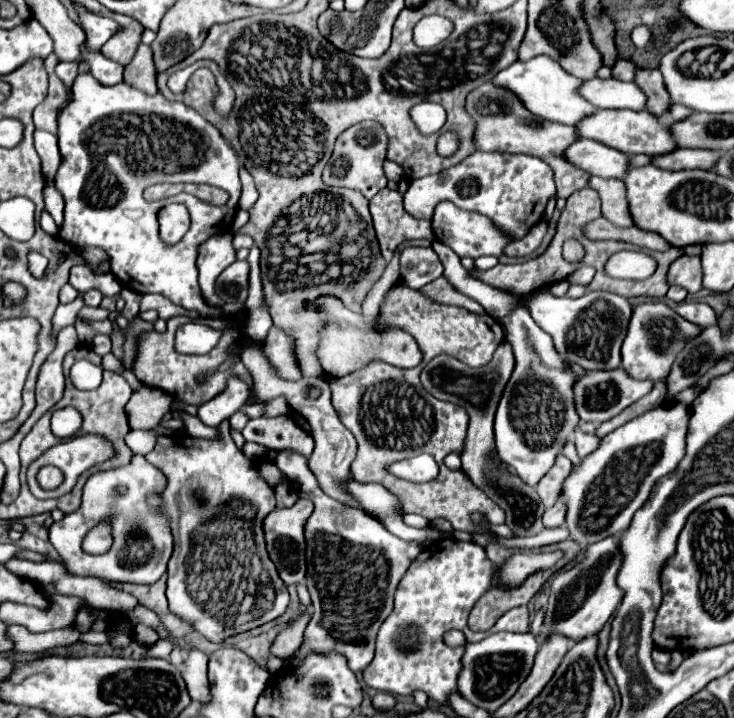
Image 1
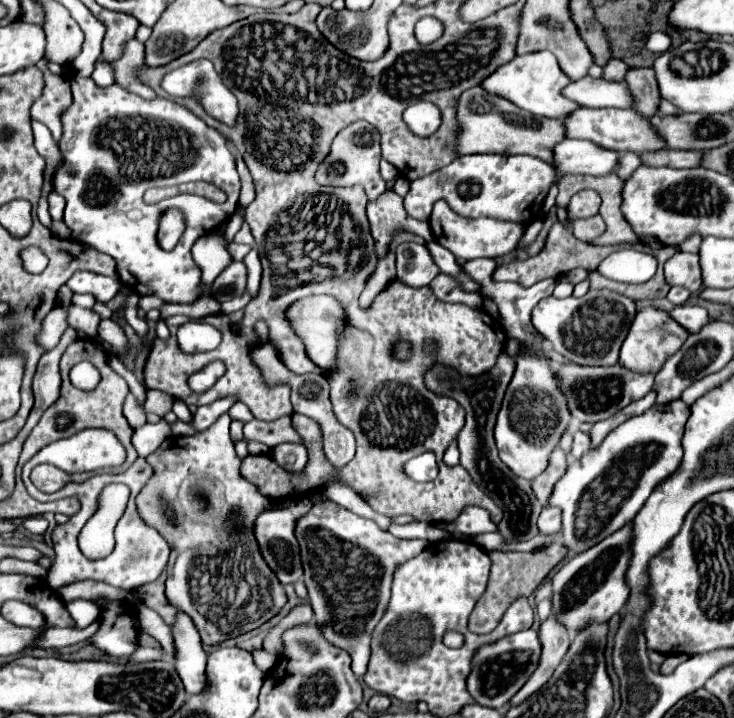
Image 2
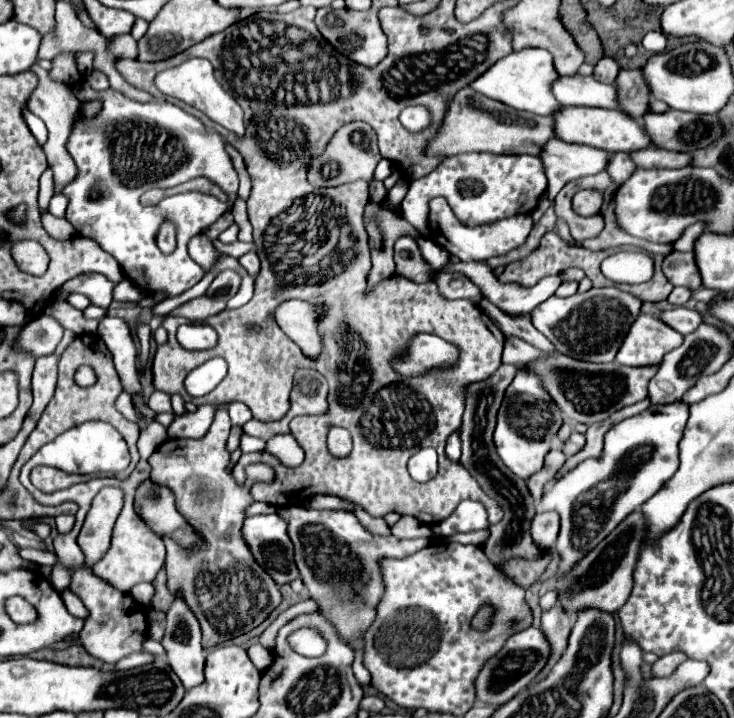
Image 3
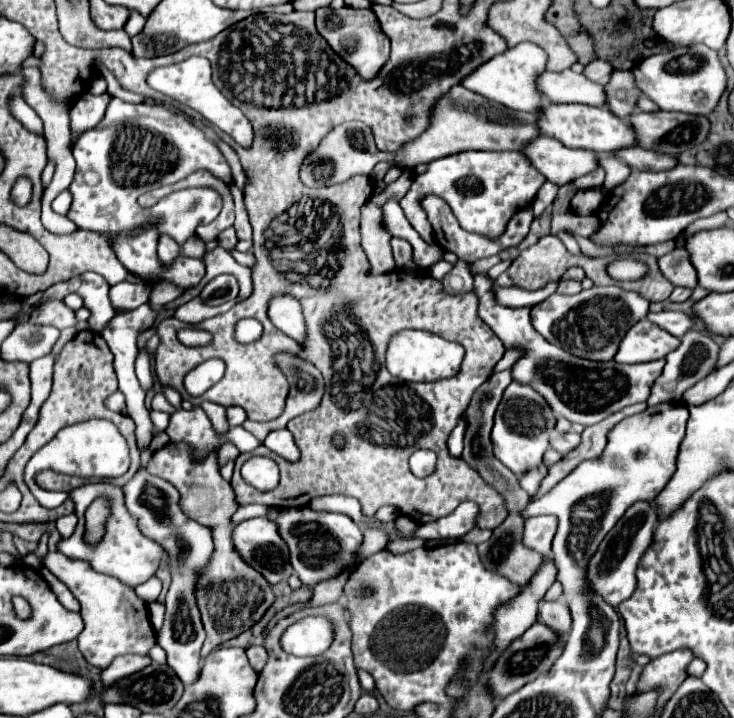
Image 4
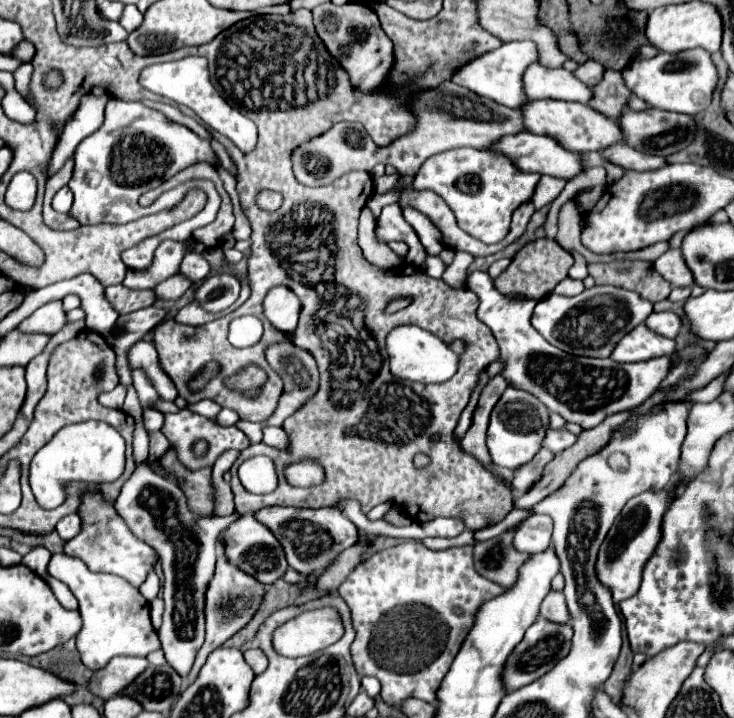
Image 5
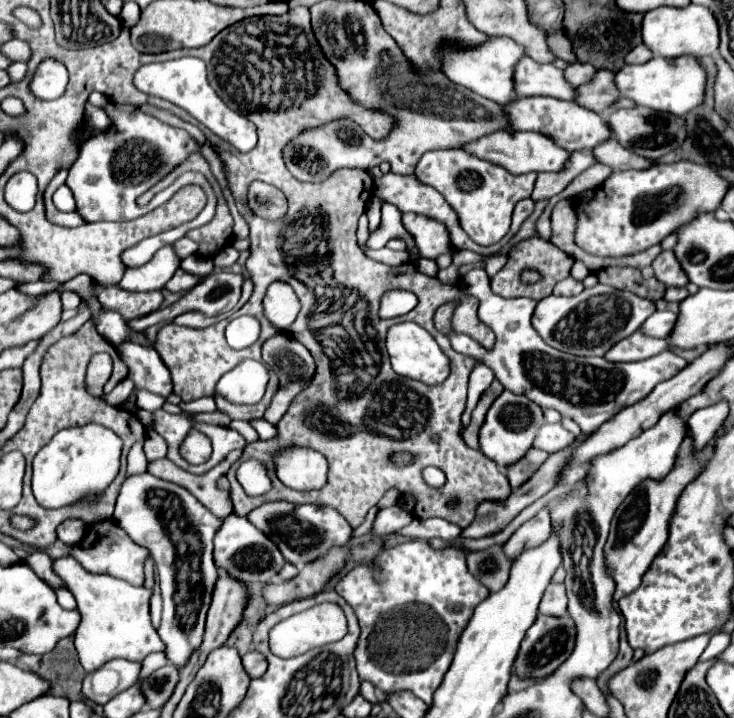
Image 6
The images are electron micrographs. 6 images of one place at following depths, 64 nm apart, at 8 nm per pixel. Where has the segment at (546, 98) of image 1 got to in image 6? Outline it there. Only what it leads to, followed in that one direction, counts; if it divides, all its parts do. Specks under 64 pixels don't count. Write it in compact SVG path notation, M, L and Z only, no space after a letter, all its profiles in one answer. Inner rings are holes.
M488 36L484 44L476 44L476 46L460 46L456 42L442 42L436 48L436 58L440 62L440 68L452 82L466 86L472 92L488 100L494 100L498 104L506 104L506 100L514 98L512 72L514 72L514 64L522 56L524 56L522 48L506 36Z

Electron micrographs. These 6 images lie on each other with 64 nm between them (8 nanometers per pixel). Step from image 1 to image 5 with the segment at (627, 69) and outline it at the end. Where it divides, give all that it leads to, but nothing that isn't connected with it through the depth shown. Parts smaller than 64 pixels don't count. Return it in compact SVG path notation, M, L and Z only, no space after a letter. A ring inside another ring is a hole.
M588 60L584 64L580 64L576 70L574 70L574 76L584 82L586 86L594 86L600 82L600 76L602 76L604 68L600 64L596 64L594 60Z

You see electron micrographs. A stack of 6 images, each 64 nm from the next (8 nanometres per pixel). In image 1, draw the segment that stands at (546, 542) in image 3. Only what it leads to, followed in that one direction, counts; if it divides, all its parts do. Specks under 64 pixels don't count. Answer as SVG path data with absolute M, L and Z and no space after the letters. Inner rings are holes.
M558 500L552 508L548 508L548 510L544 512L544 518L542 518L544 528L560 528L560 526L564 524L564 512L566 512L564 502Z

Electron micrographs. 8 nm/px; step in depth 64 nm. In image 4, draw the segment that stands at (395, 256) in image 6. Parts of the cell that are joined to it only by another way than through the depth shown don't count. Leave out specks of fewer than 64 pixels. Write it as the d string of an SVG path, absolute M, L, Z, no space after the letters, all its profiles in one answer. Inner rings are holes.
M366 204L361 208L360 217L361 246L374 274L384 274L396 269L390 241L392 237L384 232L382 224L382 208L374 204Z

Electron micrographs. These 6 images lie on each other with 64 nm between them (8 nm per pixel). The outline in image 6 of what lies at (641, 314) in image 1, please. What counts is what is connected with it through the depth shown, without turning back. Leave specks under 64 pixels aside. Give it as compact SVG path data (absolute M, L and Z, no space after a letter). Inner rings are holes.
M636 330L632 336L614 344L604 354L604 358L610 362L640 362L660 354L662 350L666 350L666 346L668 346L666 340L650 338L650 336L644 336L640 330Z

